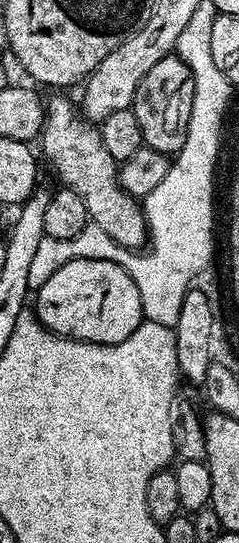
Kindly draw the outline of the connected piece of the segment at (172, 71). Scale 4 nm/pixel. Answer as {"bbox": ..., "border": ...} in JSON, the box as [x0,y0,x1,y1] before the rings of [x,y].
{"bbox":[131,53,195,153],"border":[[[171,53],[158,61],[154,67],[147,72],[147,77],[139,81],[139,89],[135,89],[133,106],[131,110],[135,113],[135,121],[139,121],[141,138],[144,146],[151,149],[159,149],[166,153],[176,153],[183,149],[183,141],[187,141],[187,125],[191,121],[191,105],[195,97],[195,81],[191,69],[181,60],[180,55]]]}

